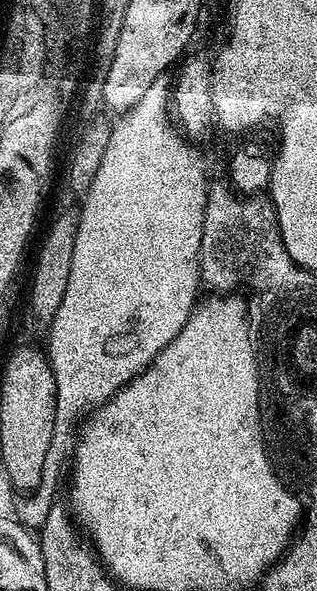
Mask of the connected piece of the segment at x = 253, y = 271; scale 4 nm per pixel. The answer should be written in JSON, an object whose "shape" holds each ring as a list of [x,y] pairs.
{"shape":[[[224,182],[208,188],[201,242],[201,282],[213,293],[237,293],[246,287],[261,295],[277,297],[283,285],[299,278],[301,268],[293,262],[281,240],[277,211],[261,193],[238,193]]]}

